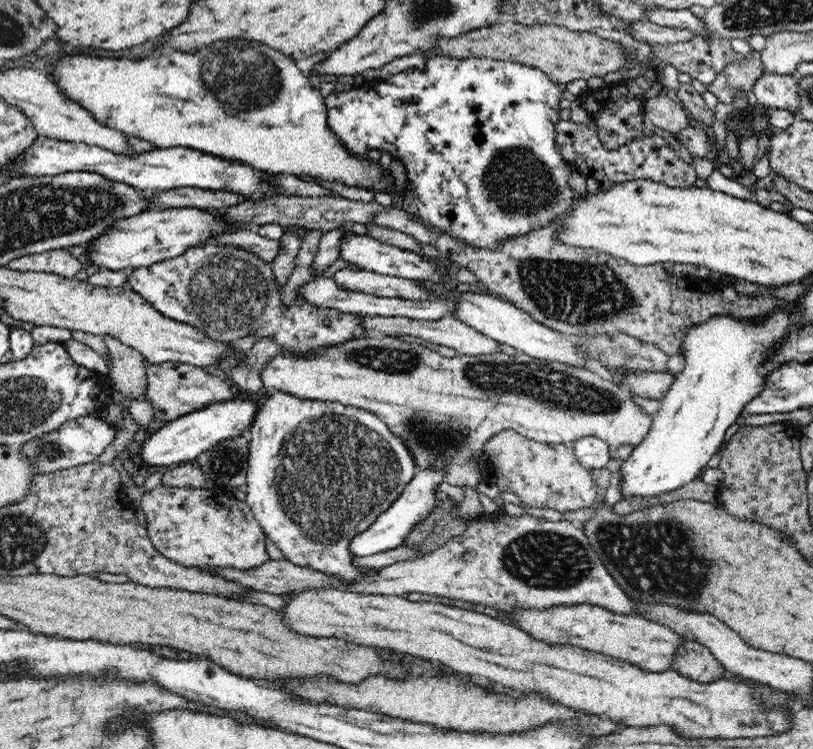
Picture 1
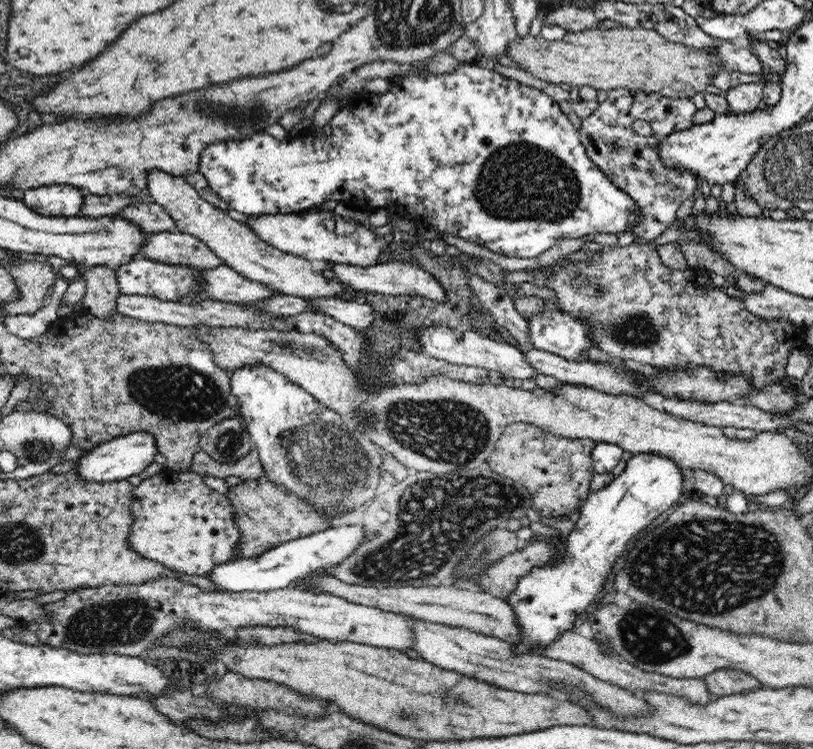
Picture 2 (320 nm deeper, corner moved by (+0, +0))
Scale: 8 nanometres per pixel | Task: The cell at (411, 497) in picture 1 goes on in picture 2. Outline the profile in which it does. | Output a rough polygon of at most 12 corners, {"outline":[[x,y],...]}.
{"outline":[[338,525],[216,564],[222,591],[284,588],[336,566],[362,542]]}

